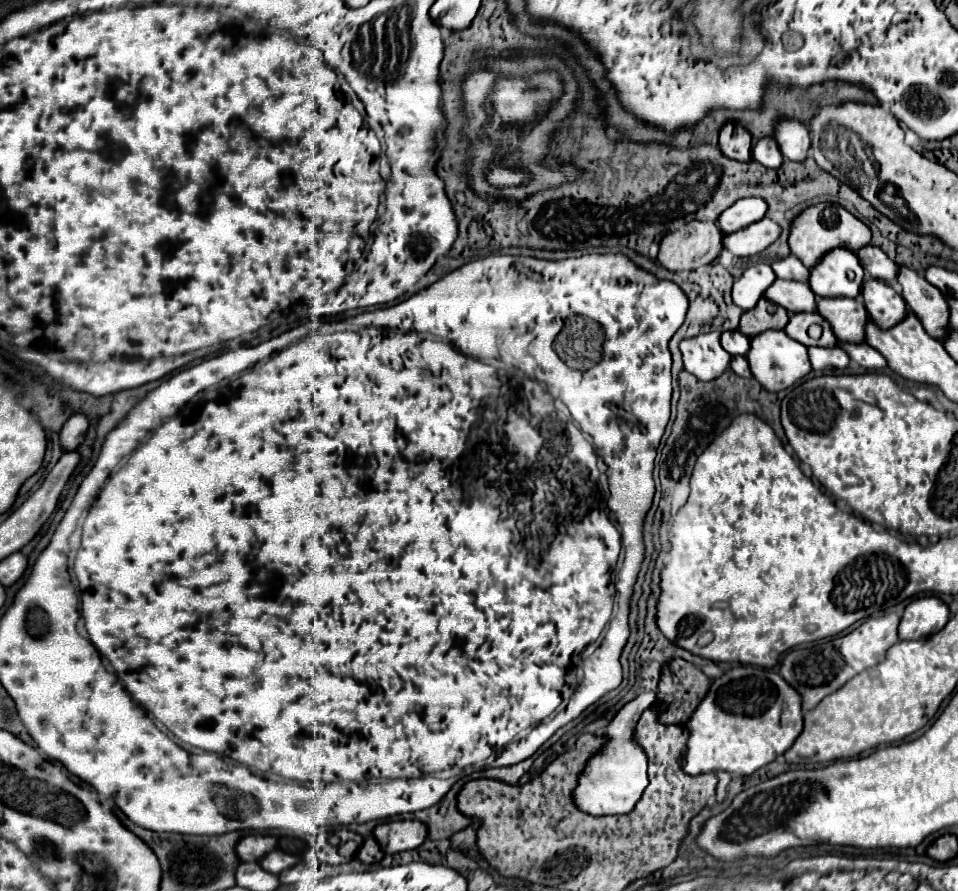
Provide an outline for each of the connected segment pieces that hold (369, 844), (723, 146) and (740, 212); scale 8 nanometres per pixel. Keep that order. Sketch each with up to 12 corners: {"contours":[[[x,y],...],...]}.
{"contours":[[[372,836],[364,840],[356,856],[364,864],[382,860],[378,842]],[[726,124],[718,148],[740,162],[752,160],[752,138],[746,128]],[[744,198],[720,214],[724,234],[764,218],[764,200]]]}

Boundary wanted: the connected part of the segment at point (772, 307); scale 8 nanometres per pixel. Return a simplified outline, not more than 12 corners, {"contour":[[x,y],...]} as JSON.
{"contour":[[760,298],[742,314],[740,332],[754,338],[782,330],[790,316],[780,304]]}

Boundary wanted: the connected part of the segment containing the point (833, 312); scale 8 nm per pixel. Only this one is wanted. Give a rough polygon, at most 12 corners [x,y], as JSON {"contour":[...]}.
{"contour":[[822,298],[818,312],[836,338],[866,342],[862,298]]}

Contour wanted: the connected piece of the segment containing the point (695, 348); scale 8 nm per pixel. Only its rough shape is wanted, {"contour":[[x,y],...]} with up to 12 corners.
{"contour":[[720,332],[680,342],[684,368],[716,380],[732,362]]}

